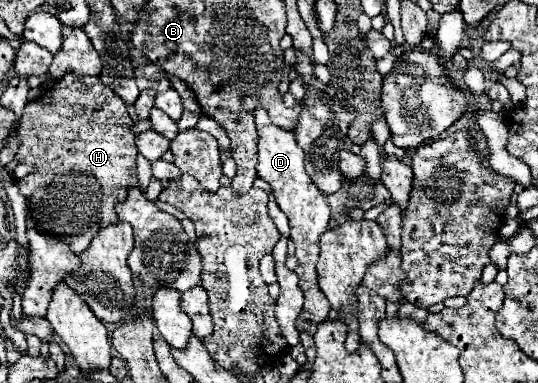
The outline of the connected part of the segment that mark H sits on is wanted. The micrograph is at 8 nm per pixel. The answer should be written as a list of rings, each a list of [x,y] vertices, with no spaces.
[[[66,74],[52,88],[48,88],[38,100],[26,104],[20,118],[18,136],[22,140],[16,158],[34,164],[36,172],[18,180],[20,192],[32,198],[32,216],[42,226],[48,236],[64,238],[76,254],[82,254],[84,248],[92,242],[92,236],[118,220],[114,206],[124,200],[128,188],[138,186],[136,180],[136,138],[130,130],[132,118],[112,88],[104,86],[98,76],[72,76]]]

